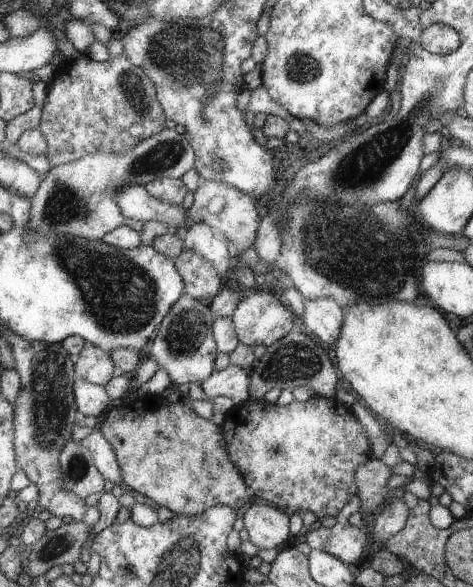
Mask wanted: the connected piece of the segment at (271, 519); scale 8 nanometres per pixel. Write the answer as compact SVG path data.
M252 505L243 515L249 540L259 549L280 550L290 539L290 515L282 509Z

